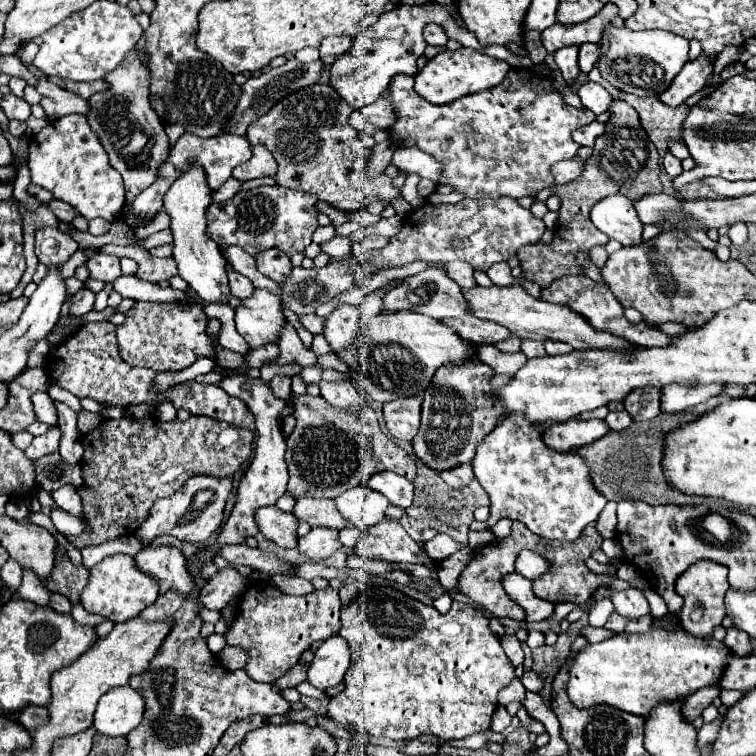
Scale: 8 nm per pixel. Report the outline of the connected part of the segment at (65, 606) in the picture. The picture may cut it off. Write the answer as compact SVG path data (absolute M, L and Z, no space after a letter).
M53 593L53 597L51 597L51 603L49 603L57 613L71 613L71 601L67 599L67 597L63 597L63 595L57 595L57 593Z

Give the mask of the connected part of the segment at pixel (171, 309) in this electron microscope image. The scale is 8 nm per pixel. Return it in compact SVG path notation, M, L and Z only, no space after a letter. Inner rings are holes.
M139 301L127 315L127 323L117 327L117 339L121 357L131 365L151 367L155 371L181 371L199 355L213 357L211 339L205 333L207 317L197 305Z

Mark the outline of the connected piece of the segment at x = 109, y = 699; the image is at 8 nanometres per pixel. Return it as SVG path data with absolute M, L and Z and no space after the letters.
M129 685L107 691L95 709L95 729L109 737L133 731L143 717L143 695Z

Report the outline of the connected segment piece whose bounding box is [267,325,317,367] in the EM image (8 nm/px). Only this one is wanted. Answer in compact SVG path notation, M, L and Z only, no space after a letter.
M287 325L283 331L283 337L279 339L279 359L271 359L267 365L285 365L285 363L297 363L301 367L317 363L317 355L311 347L305 347L299 339L293 325Z

